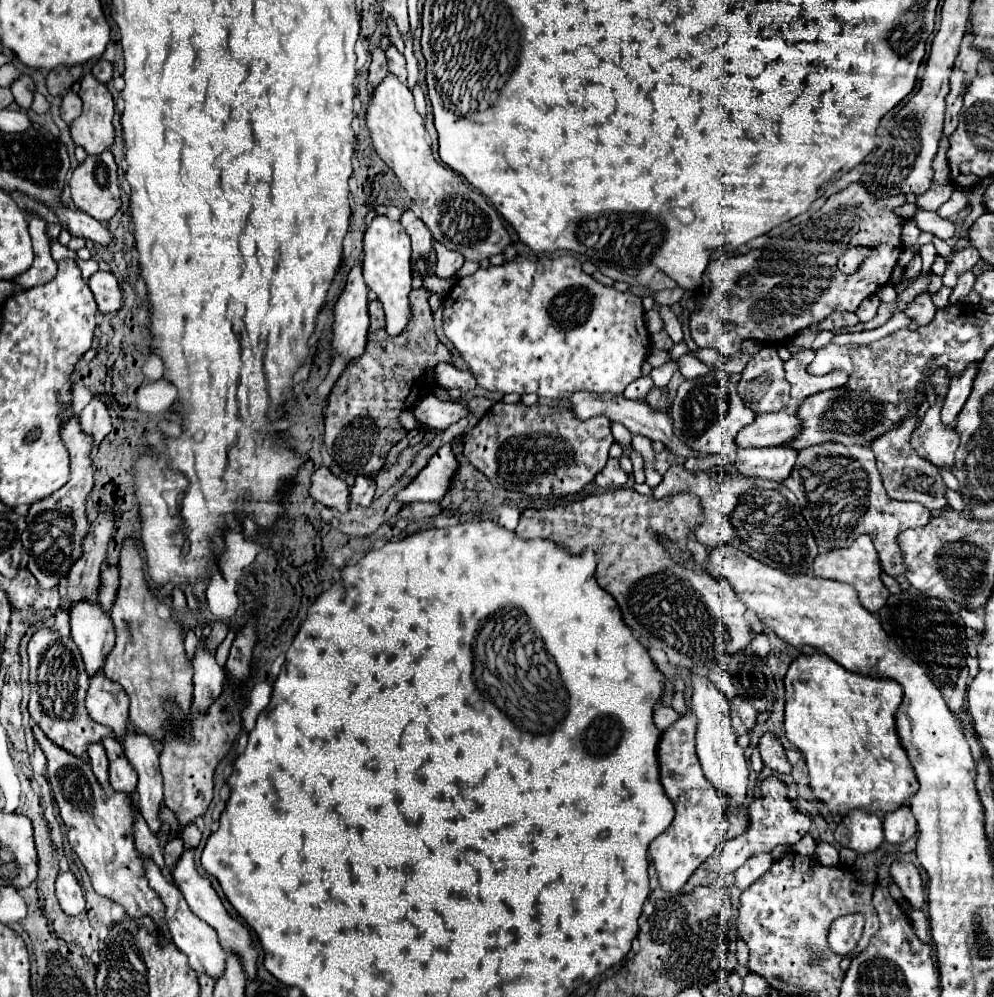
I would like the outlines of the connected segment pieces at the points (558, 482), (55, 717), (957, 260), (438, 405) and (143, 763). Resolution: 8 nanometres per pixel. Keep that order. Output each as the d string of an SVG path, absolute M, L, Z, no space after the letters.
M496 403L480 419L480 423L466 433L464 455L480 473L484 473L490 481L496 481L508 491L538 495L538 497L570 495L582 491L582 487L588 485L606 465L608 449L614 443L610 425L612 421L608 417L590 417L586 421L580 421L570 411L558 411L540 403L530 407L526 407L524 403L516 403L516 405Z
M40 629L32 635L28 643L28 655L30 655L30 715L38 723L38 727L44 731L44 735L58 745L60 749L66 749L74 757L80 757L88 763L86 747L90 743L98 743L106 735L112 735L110 729L104 725L98 725L92 721L92 717L86 713L84 697L88 689L88 677L82 669L82 657L78 657L78 649L74 649L72 639L62 639L58 633L50 629Z
M935 237L933 244L937 250L937 253L946 258L946 275L942 277L944 281L944 287L948 289L954 289L956 287L956 281L958 281L958 275L964 273L964 271L970 271L978 261L978 251L974 247L966 247L958 253L954 253L952 248L946 244L946 241Z
M434 395L424 397L416 409L414 415L418 421L426 423L428 427L436 429L436 431L444 431L446 427L458 423L462 417L468 415L468 409L460 403L444 403L440 399L436 399Z
M130 729L124 737L124 753L138 773L138 809L140 809L146 825L150 827L150 831L158 833L162 827L162 821L158 817L160 805L162 805L162 775L160 775L160 763L158 763L158 749L156 749L154 741L150 741L150 737L138 735Z

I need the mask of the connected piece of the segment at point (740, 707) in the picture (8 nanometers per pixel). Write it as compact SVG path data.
M736 697L732 701L732 707L740 713L740 719L742 723L746 725L746 729L752 729L756 725L756 717L758 717L758 711L748 703L748 701L742 701L740 697Z

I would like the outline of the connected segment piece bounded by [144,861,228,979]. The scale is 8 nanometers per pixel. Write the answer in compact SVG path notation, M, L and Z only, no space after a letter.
M144 861L144 867L146 867L146 877L148 877L148 881L150 881L150 887L160 895L160 899L162 899L162 903L164 903L164 907L166 907L166 925L168 925L168 931L170 931L170 935L172 935L174 945L188 957L188 965L190 965L198 975L204 973L204 975L208 975L208 977L212 977L212 979L220 979L220 977L224 975L226 957L228 957L228 955L226 955L226 951L220 947L218 935L214 933L214 929L212 929L210 925L206 925L202 919L198 919L198 917L190 911L190 907L188 907L184 895L180 893L180 889L174 887L174 885L170 885L170 883L166 883L164 877L162 877L162 873L160 873L160 869L158 869L156 865L150 865L148 861Z

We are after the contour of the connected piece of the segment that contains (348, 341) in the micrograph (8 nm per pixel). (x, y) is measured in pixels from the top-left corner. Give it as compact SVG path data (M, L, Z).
M356 263L350 273L346 287L334 307L334 357L344 353L354 359L364 353L368 335L368 285L362 277L362 263Z

